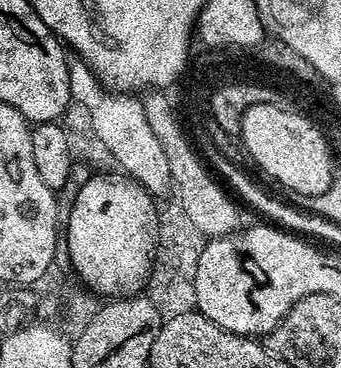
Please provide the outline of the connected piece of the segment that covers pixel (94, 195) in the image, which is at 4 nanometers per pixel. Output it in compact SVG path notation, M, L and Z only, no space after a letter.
M125 174L118 176L91 175L88 182L76 194L72 214L68 218L68 230L64 233L64 252L70 255L70 264L78 271L87 289L103 289L104 294L135 294L147 287L144 265L150 264L150 243L158 240L160 213L154 209L155 197L142 185Z

